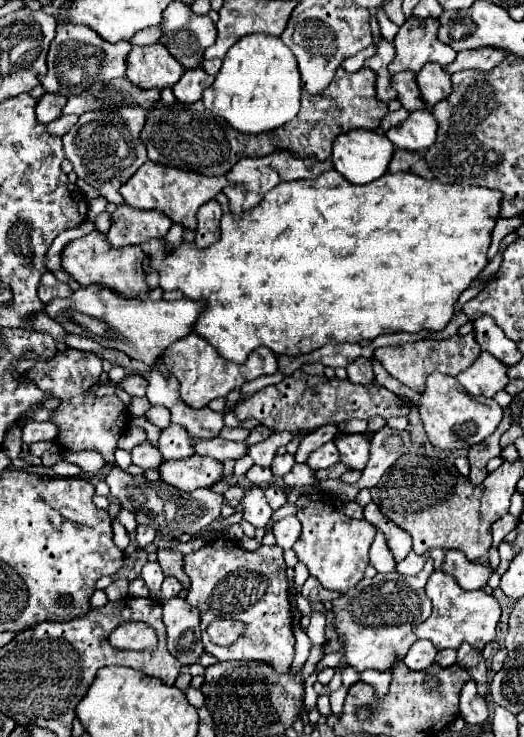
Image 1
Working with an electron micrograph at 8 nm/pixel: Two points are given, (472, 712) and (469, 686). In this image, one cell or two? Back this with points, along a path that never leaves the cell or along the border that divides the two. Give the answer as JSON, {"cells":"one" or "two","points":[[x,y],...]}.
{"cells":"one","points":[[466,707]]}

